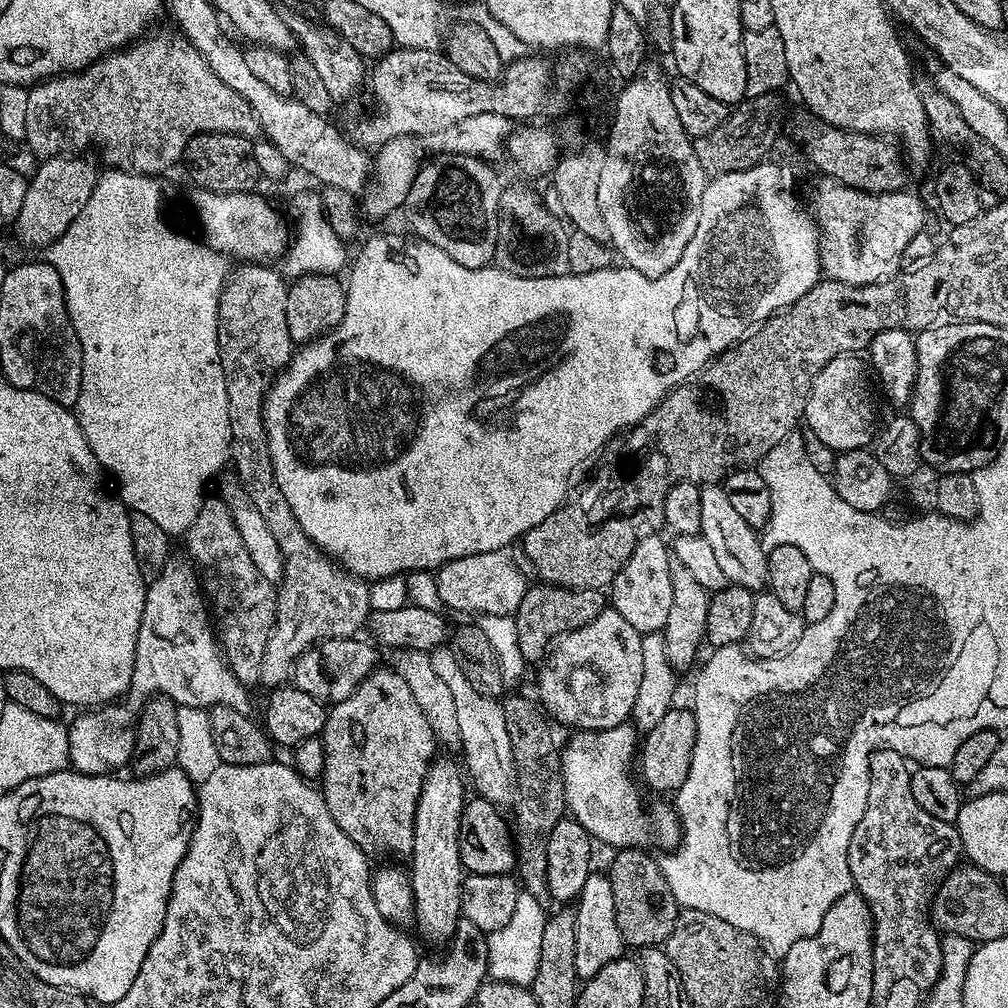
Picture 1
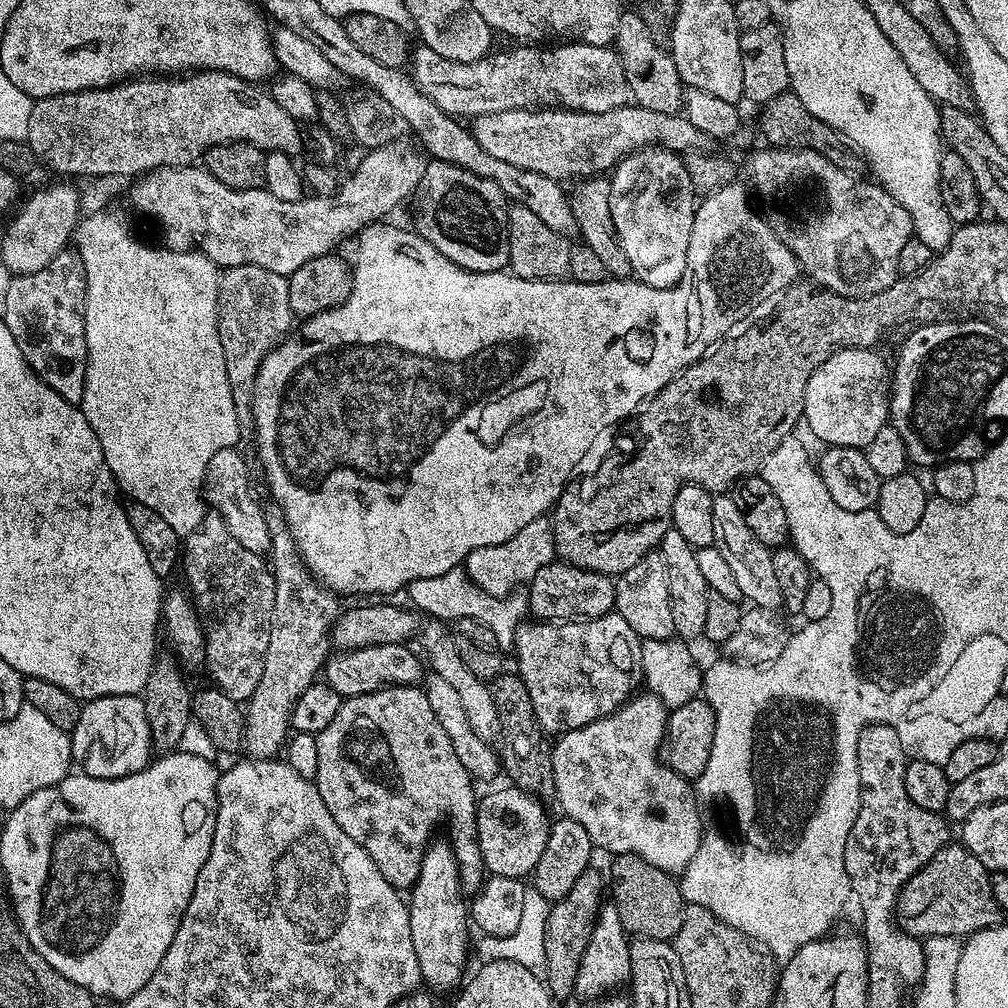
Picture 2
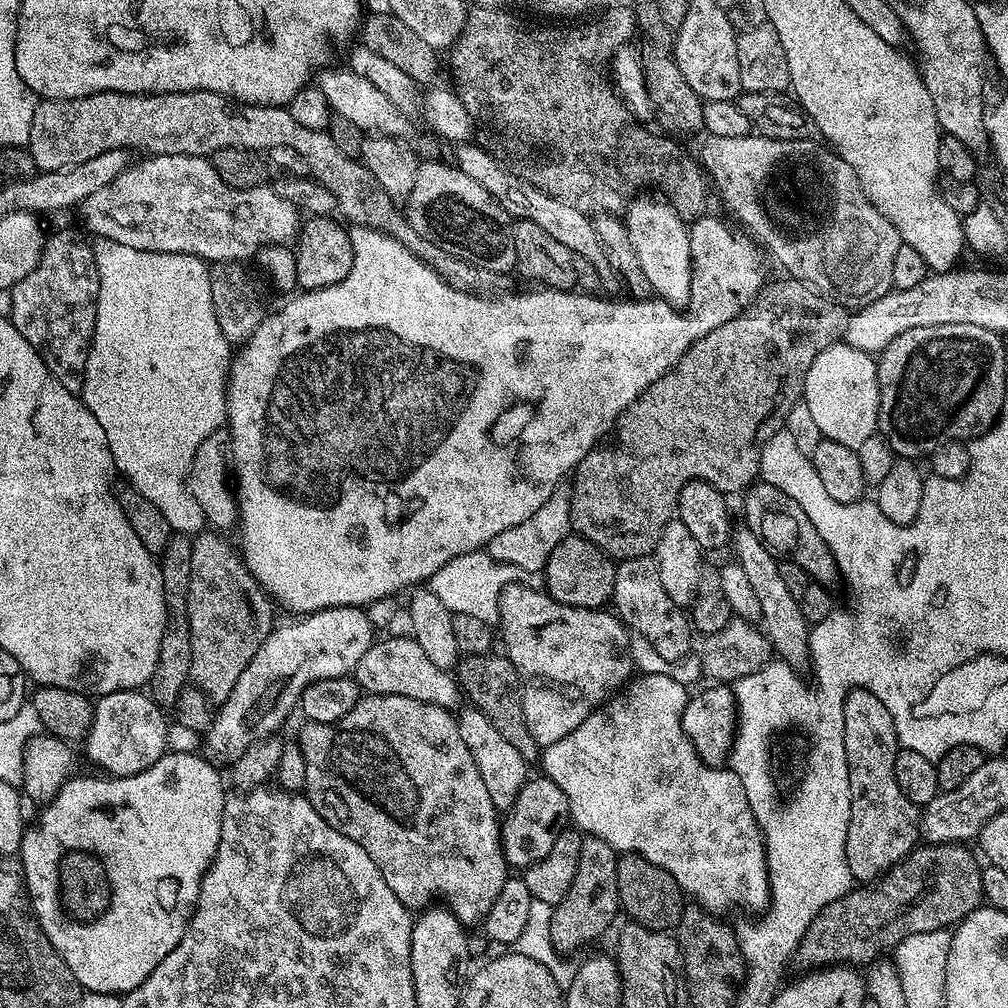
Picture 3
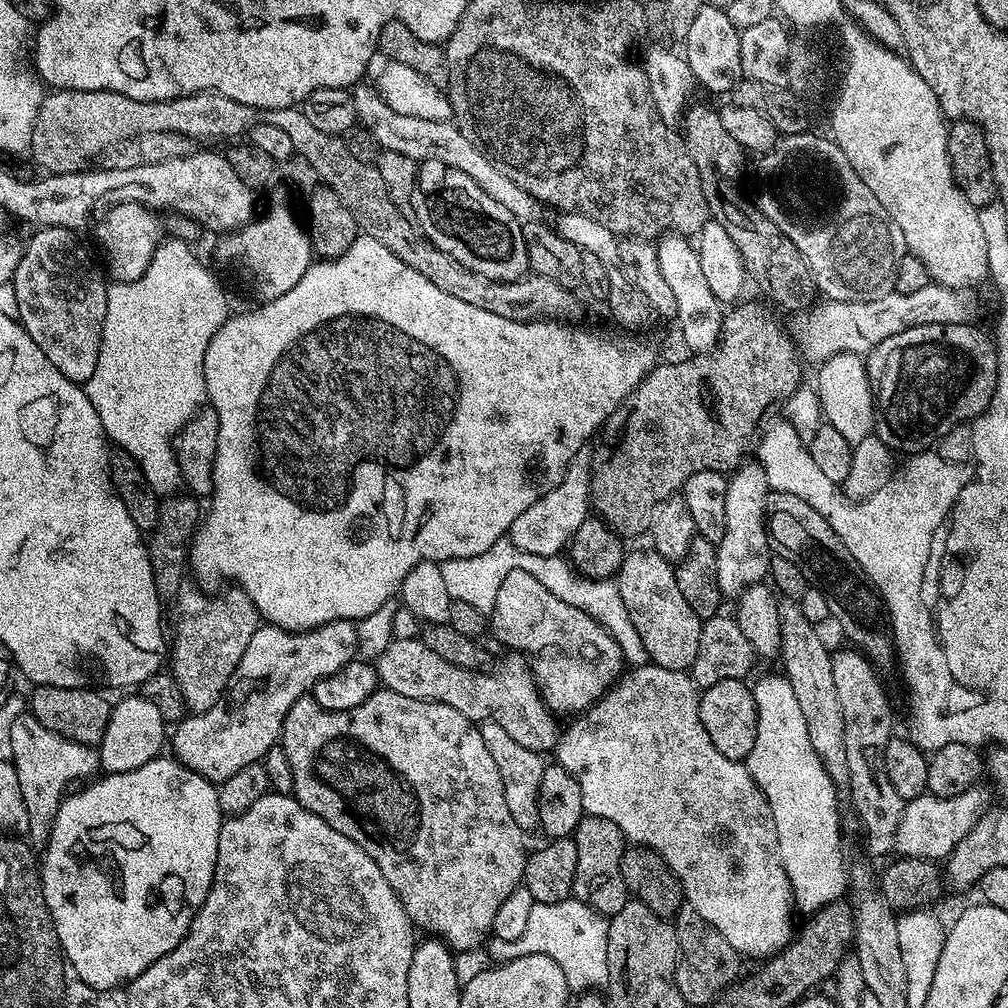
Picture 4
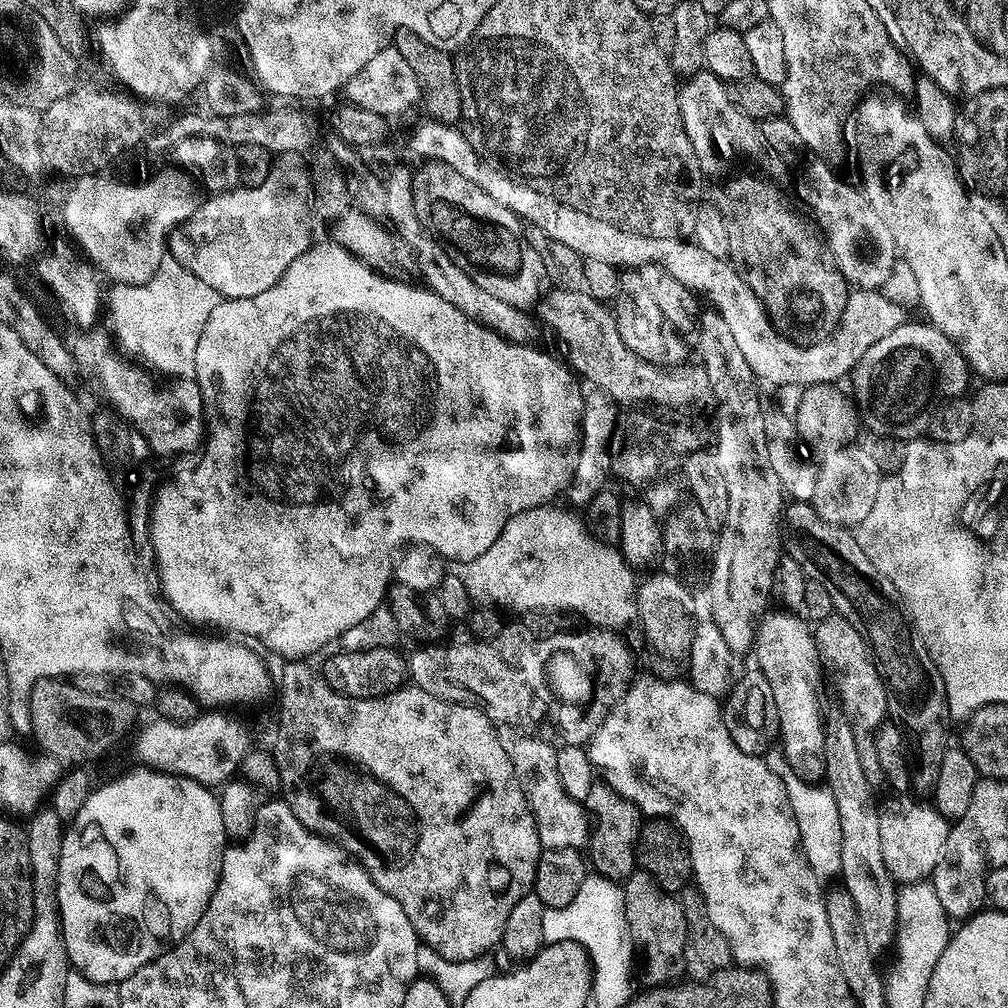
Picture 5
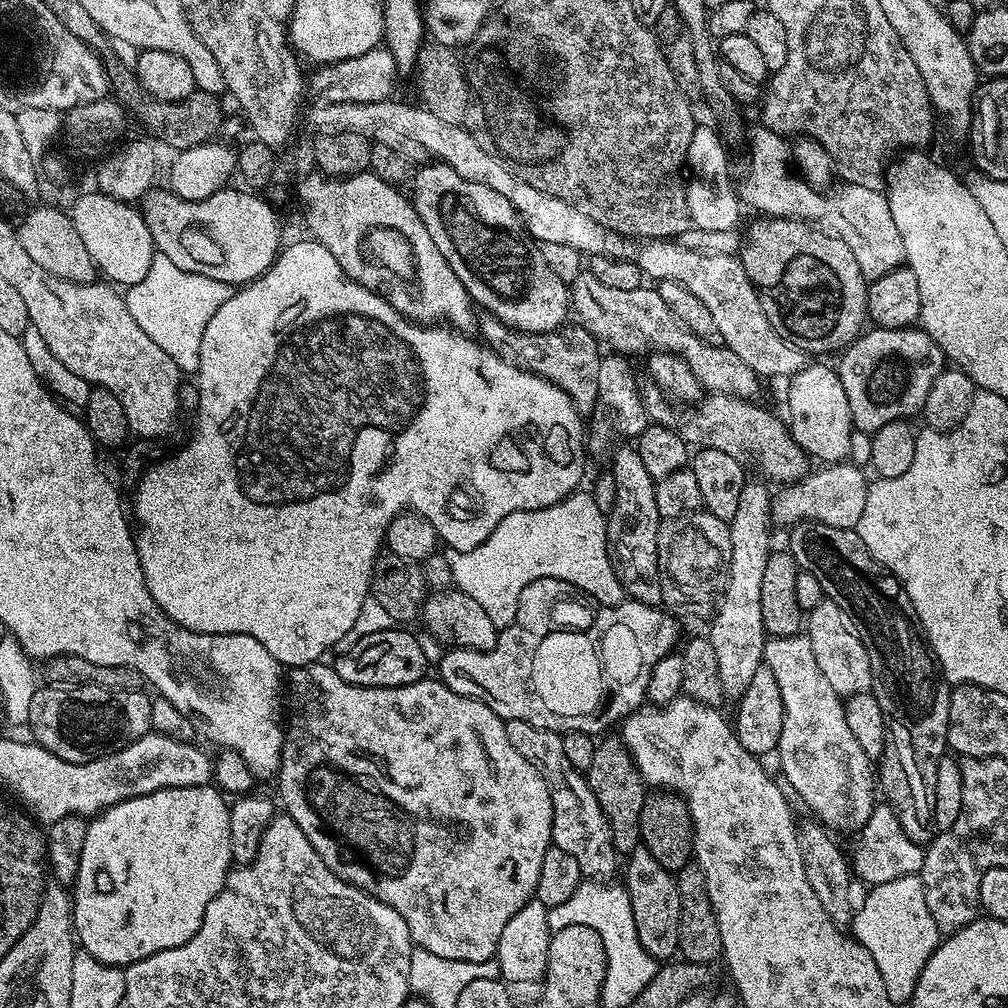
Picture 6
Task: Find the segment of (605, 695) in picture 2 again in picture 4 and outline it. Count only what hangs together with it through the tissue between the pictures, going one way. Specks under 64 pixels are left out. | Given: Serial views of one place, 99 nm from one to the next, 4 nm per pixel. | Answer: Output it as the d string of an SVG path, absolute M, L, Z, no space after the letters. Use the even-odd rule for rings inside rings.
M516 568L506 578L502 589L502 595L496 599L490 613L490 632L496 635L496 640L500 644L505 644L505 649L511 650L516 654L529 654L528 652L544 652L544 667L542 674L548 678L548 690L543 693L544 703L547 704L549 711L556 714L560 712L576 712L575 714L587 713L596 701L607 694L609 688L620 679L626 668L626 661L622 654L622 646L618 646L618 642L614 642L614 638L597 620L590 618L590 614L586 614L586 610L578 610L578 606L570 606L570 602L562 602L562 598L558 598L555 594L550 594L550 590L546 590L546 586L542 586L542 582L538 582L538 578L534 578L534 574L526 574L526 570Z

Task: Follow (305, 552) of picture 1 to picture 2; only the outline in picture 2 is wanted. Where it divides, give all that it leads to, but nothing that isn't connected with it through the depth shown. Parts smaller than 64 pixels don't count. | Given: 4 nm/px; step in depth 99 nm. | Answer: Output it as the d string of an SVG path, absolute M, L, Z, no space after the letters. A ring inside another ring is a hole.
M234 266L220 272L218 282L218 298L216 299L216 325L218 338L222 342L222 354L226 358L226 378L230 378L230 394L234 394L234 406L238 414L241 433L253 431L252 395L256 385L256 375L260 364L276 348L281 340L289 335L293 327L294 317L290 310L290 290L288 277L274 274L274 270L262 270L262 266ZM265 507L264 517L266 530L270 530L270 567L276 589L270 618L270 646L266 646L262 682L258 682L254 694L246 701L242 748L254 760L279 757L287 745L292 728L292 711L300 695L317 683L330 655L333 627L342 611L342 605L336 601L339 600L337 593L324 587L304 565L280 509Z

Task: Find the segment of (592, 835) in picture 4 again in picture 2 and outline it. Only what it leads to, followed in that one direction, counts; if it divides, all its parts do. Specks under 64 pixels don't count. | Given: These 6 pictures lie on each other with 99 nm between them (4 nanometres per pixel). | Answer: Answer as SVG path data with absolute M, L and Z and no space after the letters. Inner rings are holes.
M589 866L582 874L582 878L578 878L578 882L574 884L574 890L570 890L566 898L551 905L545 926L545 969L548 990L557 1001L564 1000L567 996L571 997L574 993L579 963L595 928L596 917L605 899L604 892L606 896L605 873L603 876L602 873L595 872L595 867Z

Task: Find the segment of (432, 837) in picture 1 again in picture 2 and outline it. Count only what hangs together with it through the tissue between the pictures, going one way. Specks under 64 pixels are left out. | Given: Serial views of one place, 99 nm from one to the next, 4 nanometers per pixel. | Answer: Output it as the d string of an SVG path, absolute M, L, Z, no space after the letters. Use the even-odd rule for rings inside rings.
M451 843L429 845L410 895L410 936L414 938L414 952L418 954L421 981L436 994L459 989L465 979L464 963L468 960L470 908L466 896L464 900L466 889L460 882L460 867Z

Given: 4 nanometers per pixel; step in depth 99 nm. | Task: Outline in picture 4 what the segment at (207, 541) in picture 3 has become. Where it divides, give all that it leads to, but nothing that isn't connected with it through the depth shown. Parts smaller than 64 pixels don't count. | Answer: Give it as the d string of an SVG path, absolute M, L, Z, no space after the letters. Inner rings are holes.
M185 582L174 599L176 637L170 640L170 673L180 687L185 707L194 714L217 704L228 687L230 674L234 674L238 662L242 662L242 654L250 638L254 638L254 630L262 623L260 611L240 587L228 586L224 590L221 596L207 596L199 583Z

